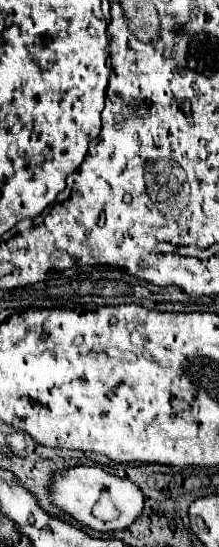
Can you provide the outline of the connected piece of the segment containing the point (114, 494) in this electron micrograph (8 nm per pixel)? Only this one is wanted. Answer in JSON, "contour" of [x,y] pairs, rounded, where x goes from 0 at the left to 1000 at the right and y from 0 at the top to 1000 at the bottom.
{"contour":[[[333,854],[251,861],[215,890],[233,923],[315,941],[370,963],[434,971],[543,971],[589,963],[653,934],[653,901],[589,876],[479,865],[461,854]]]}

